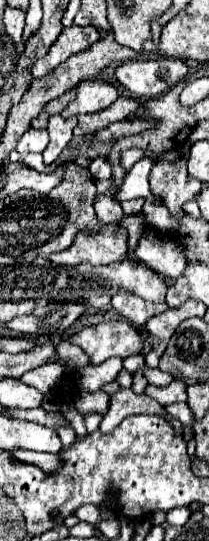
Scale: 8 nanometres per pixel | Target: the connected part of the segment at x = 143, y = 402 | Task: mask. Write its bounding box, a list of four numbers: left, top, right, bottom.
[100,390,184,436]

